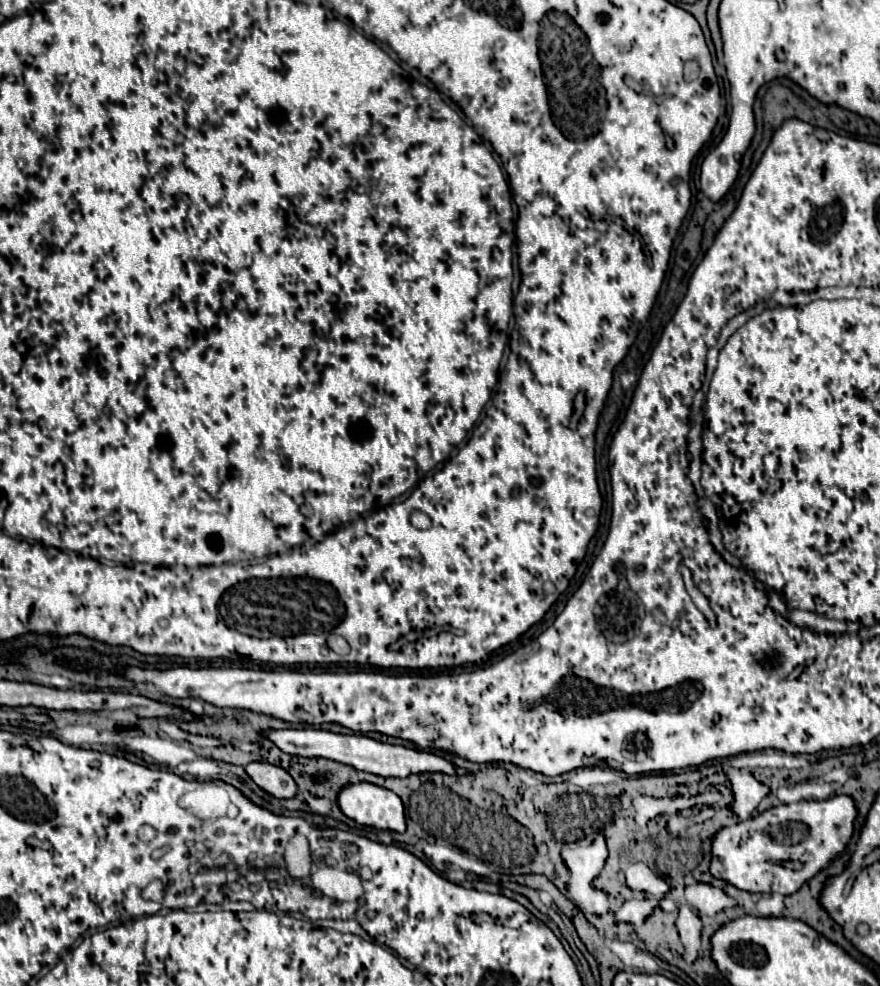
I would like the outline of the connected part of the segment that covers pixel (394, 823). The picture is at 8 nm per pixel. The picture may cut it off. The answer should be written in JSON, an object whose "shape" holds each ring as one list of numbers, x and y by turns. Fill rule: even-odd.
{"shape":[[353,783,353,785,345,785,339,791,339,807,341,811,361,823,361,825,369,825,369,827,377,827,377,829,391,829,397,833,405,831,405,809,401,799,379,785,373,783]]}

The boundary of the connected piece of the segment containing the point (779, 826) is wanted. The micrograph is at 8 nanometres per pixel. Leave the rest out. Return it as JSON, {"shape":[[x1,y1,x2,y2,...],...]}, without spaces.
{"shape":[[835,795,825,801,799,801,791,805,777,805,763,811,757,817,741,821,737,825,723,827,715,833,711,843,711,875,723,879,737,889,751,891,751,893,781,893,789,895,795,893,809,877,825,869,829,861,843,853,845,843,853,835,853,821,857,817,855,801,847,795]]}

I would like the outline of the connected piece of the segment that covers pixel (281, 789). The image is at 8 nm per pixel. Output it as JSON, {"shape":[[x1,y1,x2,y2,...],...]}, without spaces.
{"shape":[[249,763,249,765,245,765,245,771,263,791,271,793,273,797,289,799,289,797,295,797,295,793,297,793,297,785,295,785,293,777,277,765]]}

